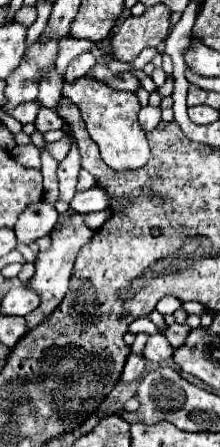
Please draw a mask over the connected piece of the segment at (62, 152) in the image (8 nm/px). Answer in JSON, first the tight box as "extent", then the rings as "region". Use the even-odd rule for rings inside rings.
{"extent":[45,137,71,161],"region":[[[63,137],[61,141],[49,143],[49,145],[45,145],[45,147],[47,147],[47,151],[49,151],[57,161],[63,161],[65,155],[69,153],[69,149],[71,149],[71,137]]]}

